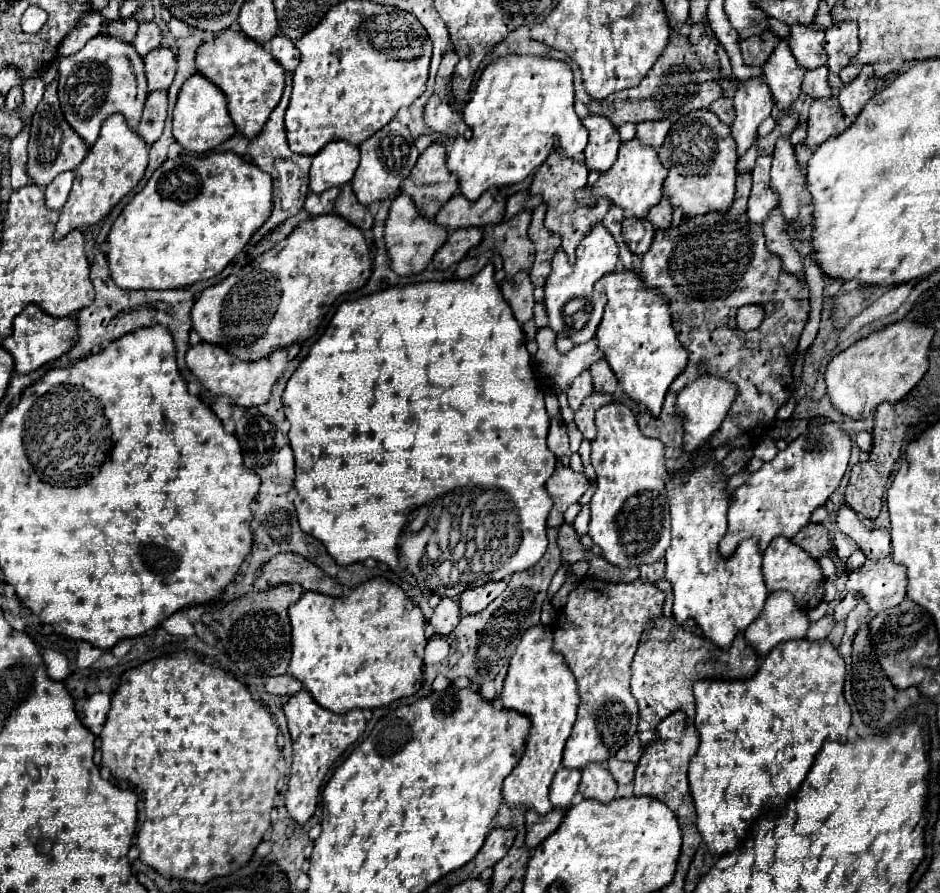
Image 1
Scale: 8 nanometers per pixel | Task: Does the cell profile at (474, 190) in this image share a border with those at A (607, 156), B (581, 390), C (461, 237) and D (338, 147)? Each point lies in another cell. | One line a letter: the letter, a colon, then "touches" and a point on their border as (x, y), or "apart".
A: touches (587, 135)
B: apart
C: apart
D: apart

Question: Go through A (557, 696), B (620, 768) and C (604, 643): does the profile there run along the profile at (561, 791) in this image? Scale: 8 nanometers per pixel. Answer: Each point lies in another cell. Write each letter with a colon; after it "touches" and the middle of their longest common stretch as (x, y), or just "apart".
A: touches (549, 788)
B: apart
C: touches (572, 768)

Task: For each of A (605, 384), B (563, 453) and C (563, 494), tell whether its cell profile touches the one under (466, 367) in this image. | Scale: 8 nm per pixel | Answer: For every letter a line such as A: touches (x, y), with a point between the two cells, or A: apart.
A: apart
B: touches (547, 444)
C: touches (549, 494)

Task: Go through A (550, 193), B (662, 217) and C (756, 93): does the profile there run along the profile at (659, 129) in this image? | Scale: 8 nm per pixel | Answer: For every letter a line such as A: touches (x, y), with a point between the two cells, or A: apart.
A: apart
B: apart
C: apart

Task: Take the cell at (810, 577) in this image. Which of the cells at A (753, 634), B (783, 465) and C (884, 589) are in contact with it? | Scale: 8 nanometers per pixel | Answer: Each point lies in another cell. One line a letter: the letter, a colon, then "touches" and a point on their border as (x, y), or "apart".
A: touches (792, 598)
B: touches (776, 537)
C: apart

